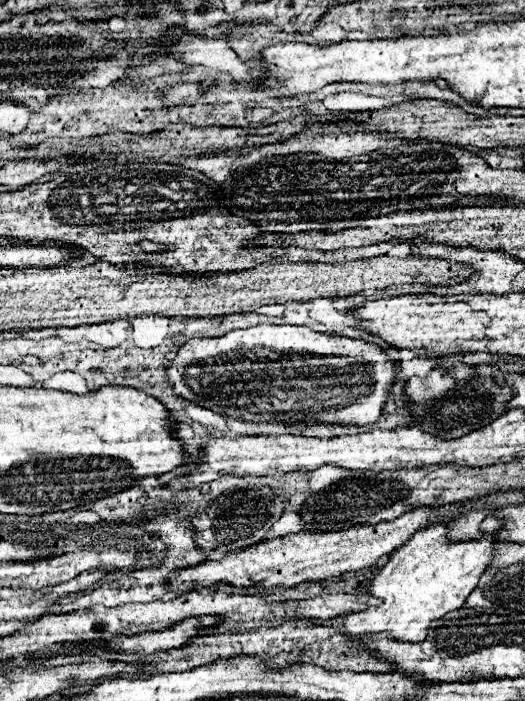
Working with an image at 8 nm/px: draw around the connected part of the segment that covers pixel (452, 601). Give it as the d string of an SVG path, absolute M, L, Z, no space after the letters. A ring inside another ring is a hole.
M494 517L482 521L482 537L476 541L448 543L444 523L418 531L408 539L398 551L388 557L388 563L380 569L378 577L372 579L368 593L382 603L378 607L368 607L366 611L348 613L342 617L344 635L354 643L354 647L364 649L364 639L368 635L388 633L390 639L400 639L402 643L418 643L426 637L430 625L444 617L448 611L460 609L472 589L478 585L480 575L492 561L494 553L494 531L502 523Z

